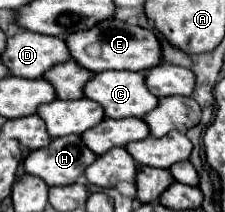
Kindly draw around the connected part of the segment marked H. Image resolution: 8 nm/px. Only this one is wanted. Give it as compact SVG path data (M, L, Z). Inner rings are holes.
M65 135L53 139L43 149L31 151L23 159L23 167L25 173L43 179L49 187L71 185L95 157L97 155L85 147L79 135Z

